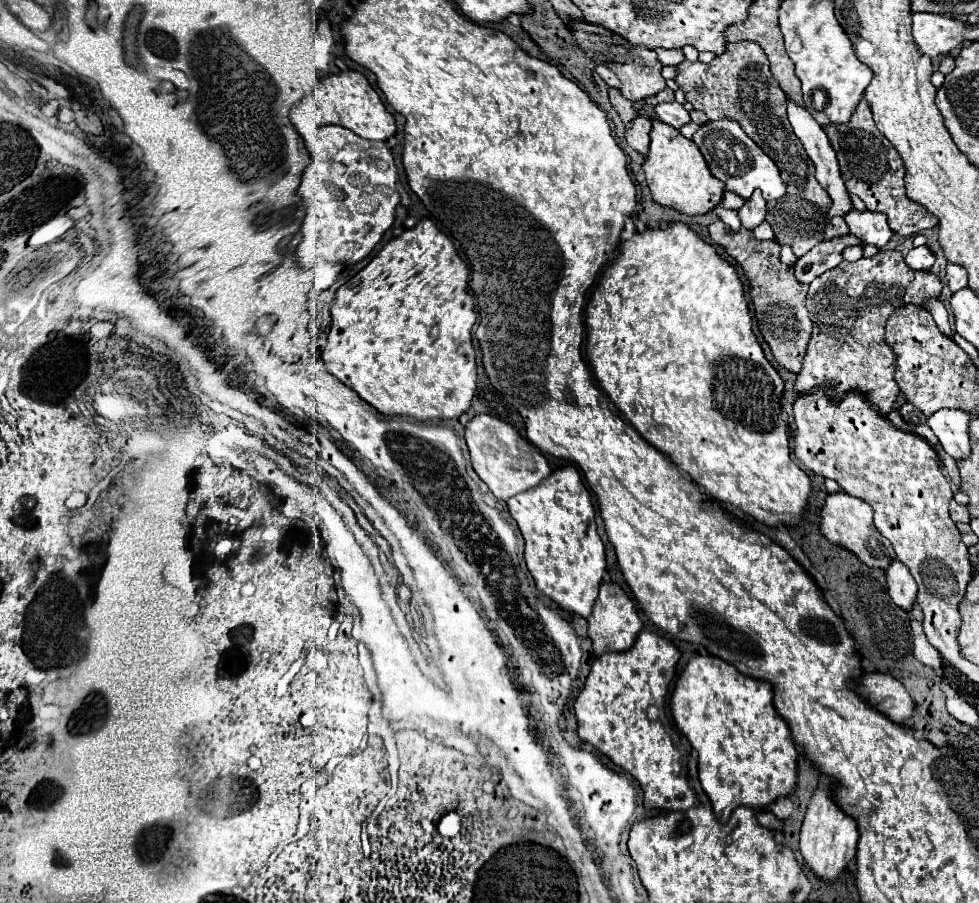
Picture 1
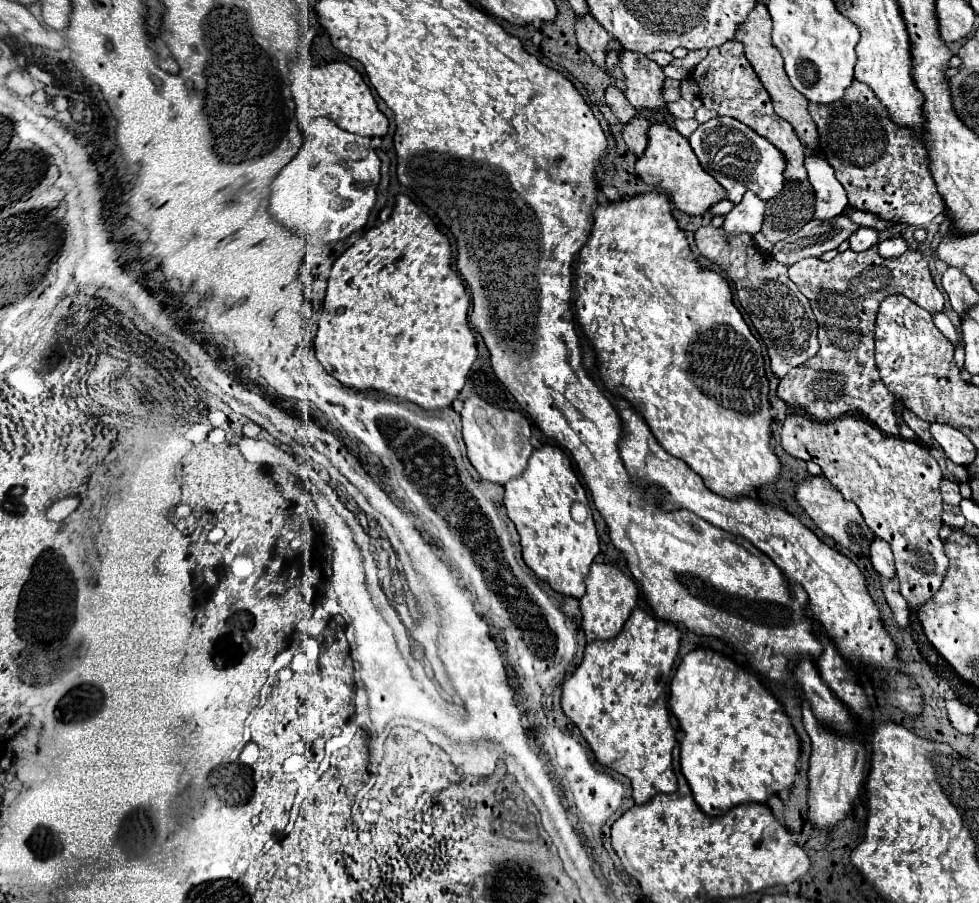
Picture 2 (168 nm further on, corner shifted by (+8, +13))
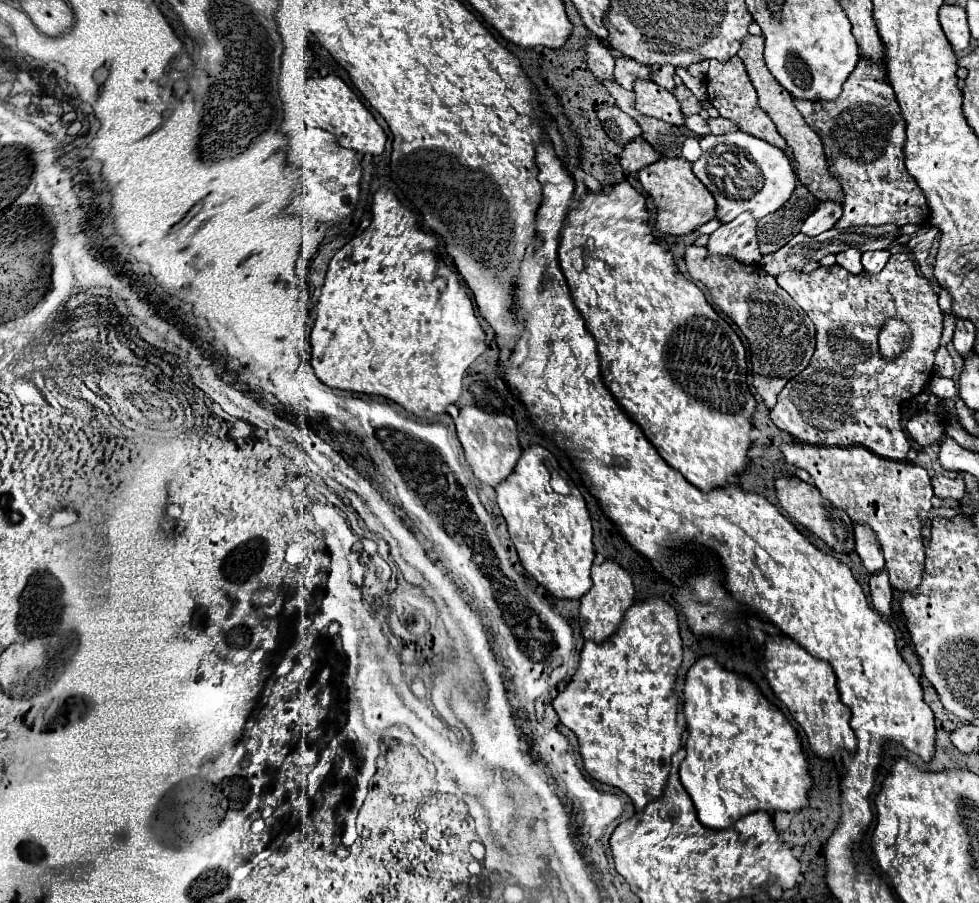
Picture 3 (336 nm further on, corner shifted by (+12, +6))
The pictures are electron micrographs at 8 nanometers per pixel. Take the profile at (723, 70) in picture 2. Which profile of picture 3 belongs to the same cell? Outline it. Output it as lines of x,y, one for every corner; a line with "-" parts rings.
738,56
730,58
728,62
718,62
718,60
710,60
710,70
706,74
706,86
708,86
708,100
710,104
720,112
722,118
732,120
742,132
756,136
760,140
766,140
768,144
784,150
784,154
792,160
792,152
788,148
788,144
784,142
784,138
778,134
776,124
772,122
772,118
758,106
758,98
756,98
756,90
752,86
752,82
748,80
746,68
742,64
742,60

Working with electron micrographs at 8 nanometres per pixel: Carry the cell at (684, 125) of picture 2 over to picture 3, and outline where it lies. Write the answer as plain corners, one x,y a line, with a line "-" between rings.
688,136
684,146
682,146
682,156
688,160
688,162
694,162
698,156
700,156
700,146
698,146
698,138
692,138

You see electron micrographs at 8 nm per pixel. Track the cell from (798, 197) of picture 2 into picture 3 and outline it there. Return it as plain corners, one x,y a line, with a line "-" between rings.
804,184
796,186
792,198
784,204
782,210
776,210
758,220
760,252
770,254
784,246
788,240
792,240
814,208
816,198
812,196
812,192

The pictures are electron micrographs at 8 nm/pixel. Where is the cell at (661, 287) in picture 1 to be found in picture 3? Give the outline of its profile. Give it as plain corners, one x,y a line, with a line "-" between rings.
618,182
612,186
610,192
586,192
582,196
582,204
568,214
568,228
562,232
562,242
558,248
558,258
560,258
560,268
564,272
564,278
570,288
570,296
574,300
574,306
582,314
588,332
594,336
598,344
598,356
600,356
600,368
602,368
602,380
608,386
608,390
614,394
614,398
620,402
624,412
636,424
640,424
642,432
646,438
658,448
658,454
674,468
678,470
690,484
694,484
698,490
710,492
714,488
726,486
732,476
742,474
750,466
748,450
752,446
750,440
750,430
752,430
752,416
756,410
756,398
748,388
748,360
746,360
746,350
734,328
710,306
706,300
704,292
690,280
686,280
674,262
672,252
666,248
668,244
652,234
650,228
650,212
646,208
646,198
632,188
628,182

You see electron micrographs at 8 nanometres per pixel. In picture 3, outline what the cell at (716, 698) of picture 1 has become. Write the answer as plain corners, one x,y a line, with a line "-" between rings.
702,656
686,674
682,688
682,706
688,724
686,758
680,764
680,780
690,794
698,820
714,830
730,828
746,814
764,812
794,812
808,806
808,790
812,778
808,774
806,756
798,744
796,732
786,716
768,702
758,686
736,672
724,670
712,656

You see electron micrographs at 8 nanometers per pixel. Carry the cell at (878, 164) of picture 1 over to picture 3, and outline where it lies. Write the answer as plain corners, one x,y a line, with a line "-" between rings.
862,58
844,82
844,90
838,100
796,100
796,108
808,126
820,136
828,168
842,186
844,214
834,224
836,228
866,224
922,226
928,220
930,210
924,192
918,188
904,164
904,118
882,66
868,64
868,60

